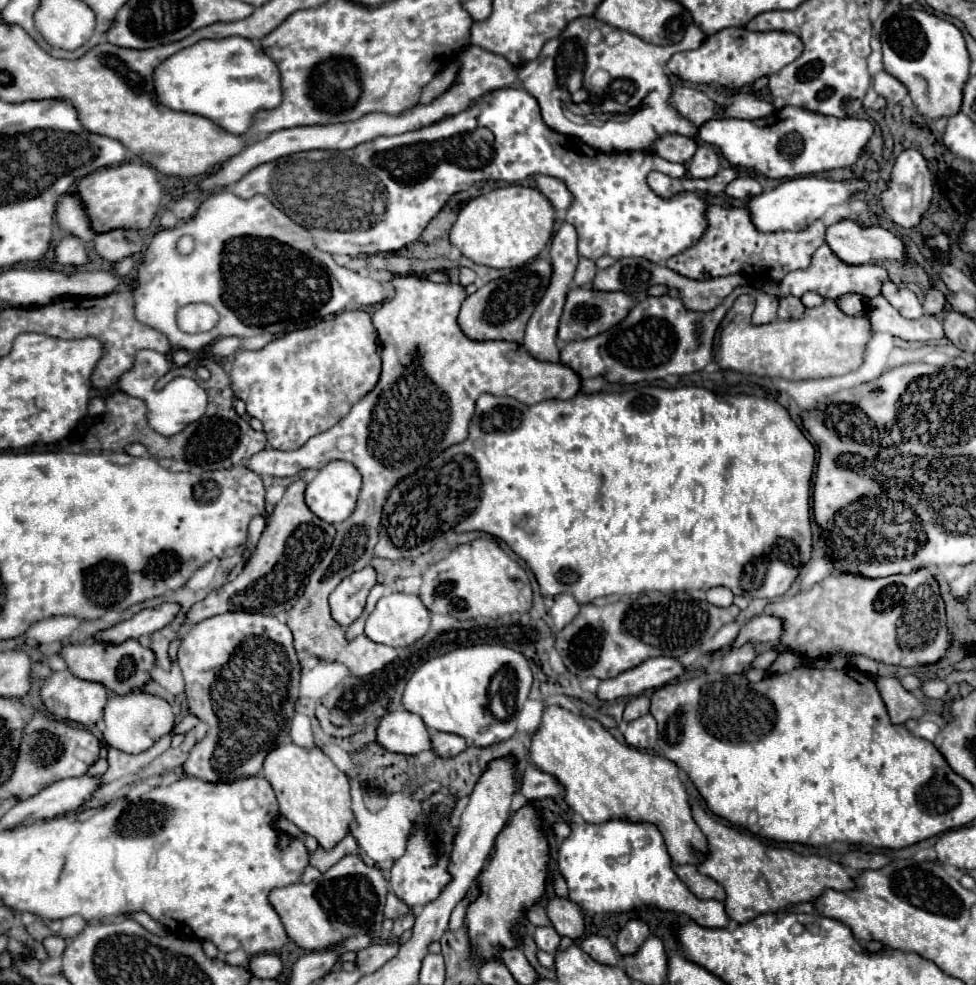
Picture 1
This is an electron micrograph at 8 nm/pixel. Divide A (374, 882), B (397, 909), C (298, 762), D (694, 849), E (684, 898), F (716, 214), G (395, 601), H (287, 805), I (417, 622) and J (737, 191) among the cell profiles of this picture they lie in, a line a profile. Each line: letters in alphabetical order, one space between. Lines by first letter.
A
B
C H
D
E
F
G I
J

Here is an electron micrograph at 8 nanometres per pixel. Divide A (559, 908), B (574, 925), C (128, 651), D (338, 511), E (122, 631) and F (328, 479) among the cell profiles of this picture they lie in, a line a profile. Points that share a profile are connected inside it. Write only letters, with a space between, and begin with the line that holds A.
A B
C
D F
E

